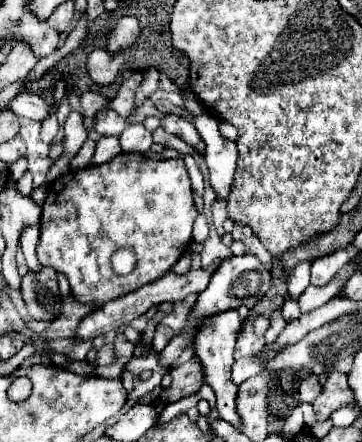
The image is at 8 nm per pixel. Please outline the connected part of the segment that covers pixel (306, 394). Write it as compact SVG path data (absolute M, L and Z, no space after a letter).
M306 375L302 381L300 381L300 387L298 387L298 395L300 395L300 401L304 403L312 403L322 391L322 385L320 385L320 379L318 375Z

